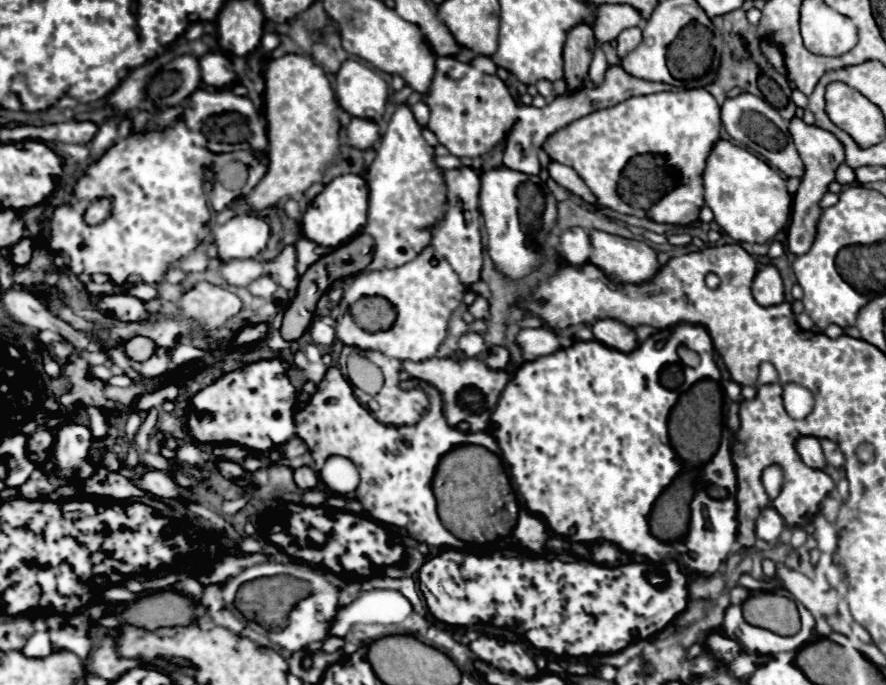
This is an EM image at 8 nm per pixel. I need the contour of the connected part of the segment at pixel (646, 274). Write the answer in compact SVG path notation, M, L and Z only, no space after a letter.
M592 229L590 243L590 261L616 281L642 283L658 271L656 251L644 241L624 239Z

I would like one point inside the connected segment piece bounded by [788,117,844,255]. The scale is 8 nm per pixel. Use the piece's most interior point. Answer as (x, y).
(821, 151)

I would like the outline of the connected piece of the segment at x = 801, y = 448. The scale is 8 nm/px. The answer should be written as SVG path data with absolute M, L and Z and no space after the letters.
M810 435L798 437L796 439L796 451L808 467L814 467L814 469L824 469L826 467L822 447L820 447L820 441L816 437L810 437Z

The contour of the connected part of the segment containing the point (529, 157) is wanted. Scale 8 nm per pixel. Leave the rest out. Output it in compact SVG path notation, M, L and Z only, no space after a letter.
M610 65L606 75L604 75L604 81L596 87L584 83L580 89L572 91L572 93L564 93L564 95L558 95L552 103L548 103L546 107L542 109L536 109L534 105L524 105L520 99L516 99L518 103L518 109L520 109L520 117L518 121L514 123L512 131L508 133L508 139L506 139L506 151L504 151L504 165L508 165L510 169L516 169L516 171L522 171L522 173L528 173L528 175L538 175L540 173L540 161L536 157L536 151L542 147L542 143L546 141L546 137L554 131L558 131L560 127L596 111L596 109L606 109L606 107L612 107L624 99L630 99L630 97L636 97L636 95L650 95L650 93L660 93L660 91L672 91L674 87L668 85L668 83L656 83L656 81L646 81L646 79L638 79L638 77L632 77L628 75L620 65Z

